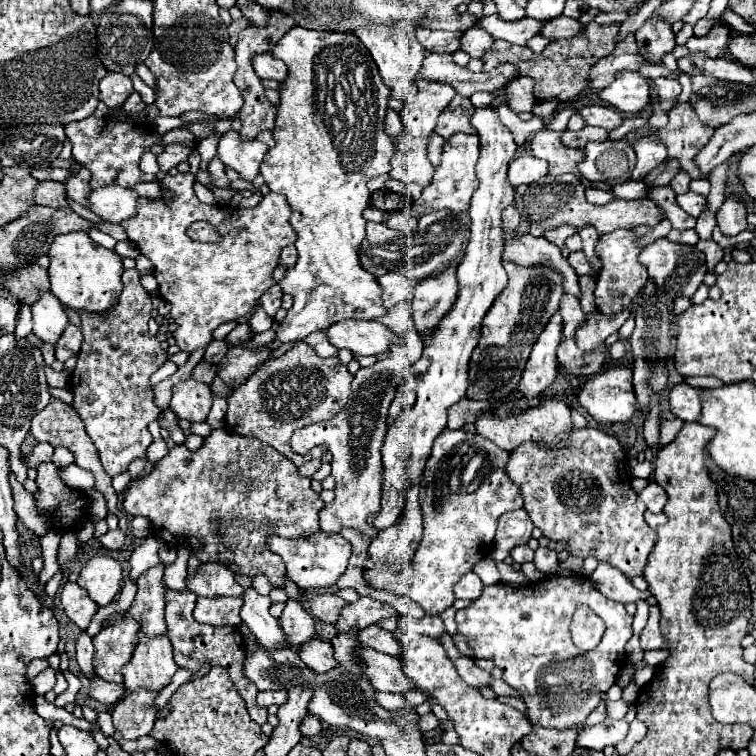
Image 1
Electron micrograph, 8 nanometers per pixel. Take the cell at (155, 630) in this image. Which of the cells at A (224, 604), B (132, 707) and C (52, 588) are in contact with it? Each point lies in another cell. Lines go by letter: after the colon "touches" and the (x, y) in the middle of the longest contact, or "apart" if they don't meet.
A: apart
B: apart
C: apart

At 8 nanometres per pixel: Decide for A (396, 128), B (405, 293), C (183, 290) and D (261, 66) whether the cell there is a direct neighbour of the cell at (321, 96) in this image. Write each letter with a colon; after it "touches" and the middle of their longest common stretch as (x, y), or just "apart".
A: touches (384, 126)
B: touches (381, 294)
C: touches (290, 214)
D: touches (282, 61)

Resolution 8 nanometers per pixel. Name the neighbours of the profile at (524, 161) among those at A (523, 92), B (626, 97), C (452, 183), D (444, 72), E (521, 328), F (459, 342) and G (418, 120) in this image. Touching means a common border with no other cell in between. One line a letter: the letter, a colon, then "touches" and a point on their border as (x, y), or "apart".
A: apart
B: apart
C: apart
D: apart
E: apart
F: touches (507, 171)
G: apart

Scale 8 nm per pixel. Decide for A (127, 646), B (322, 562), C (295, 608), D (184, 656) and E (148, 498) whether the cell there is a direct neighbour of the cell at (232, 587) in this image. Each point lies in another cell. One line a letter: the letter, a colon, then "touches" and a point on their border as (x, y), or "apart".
A: apart
B: apart
C: apart
D: touches (191, 591)
E: touches (222, 563)

